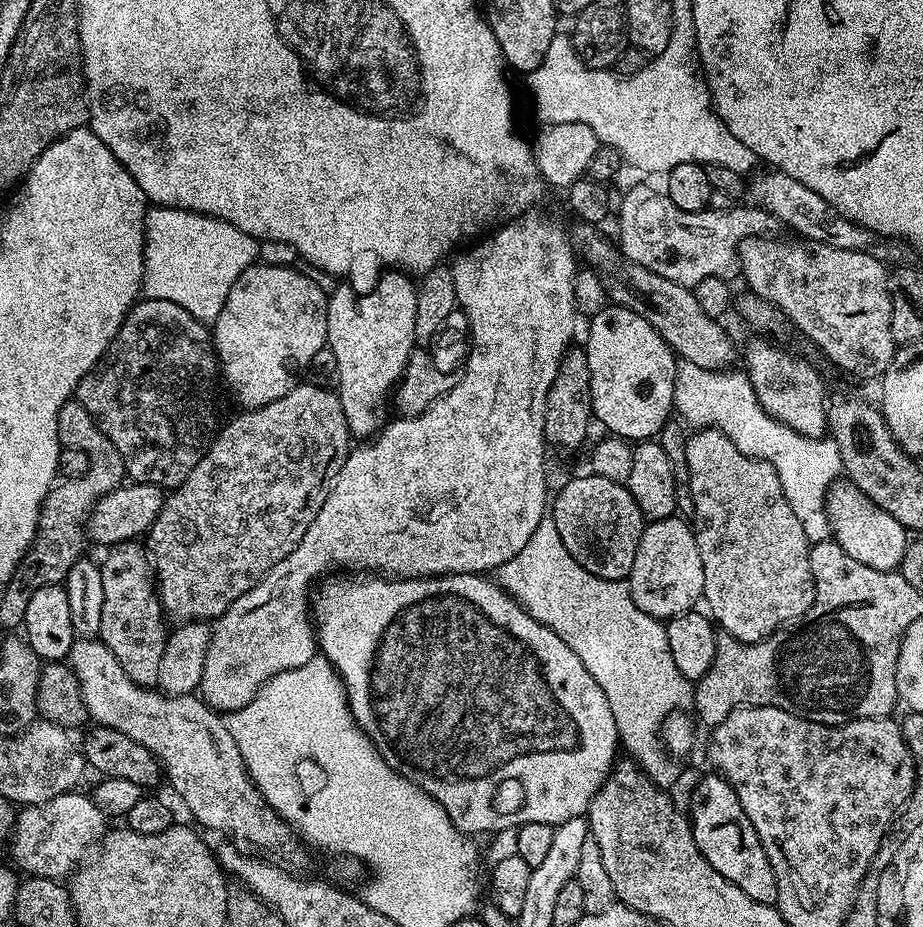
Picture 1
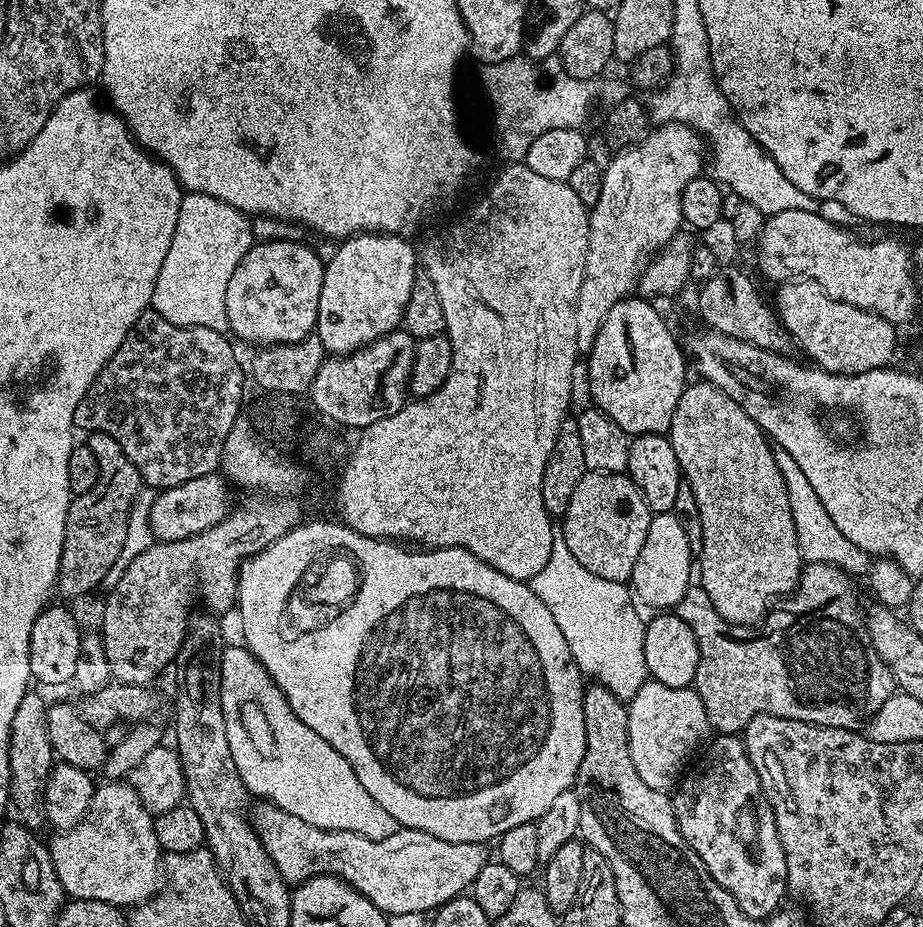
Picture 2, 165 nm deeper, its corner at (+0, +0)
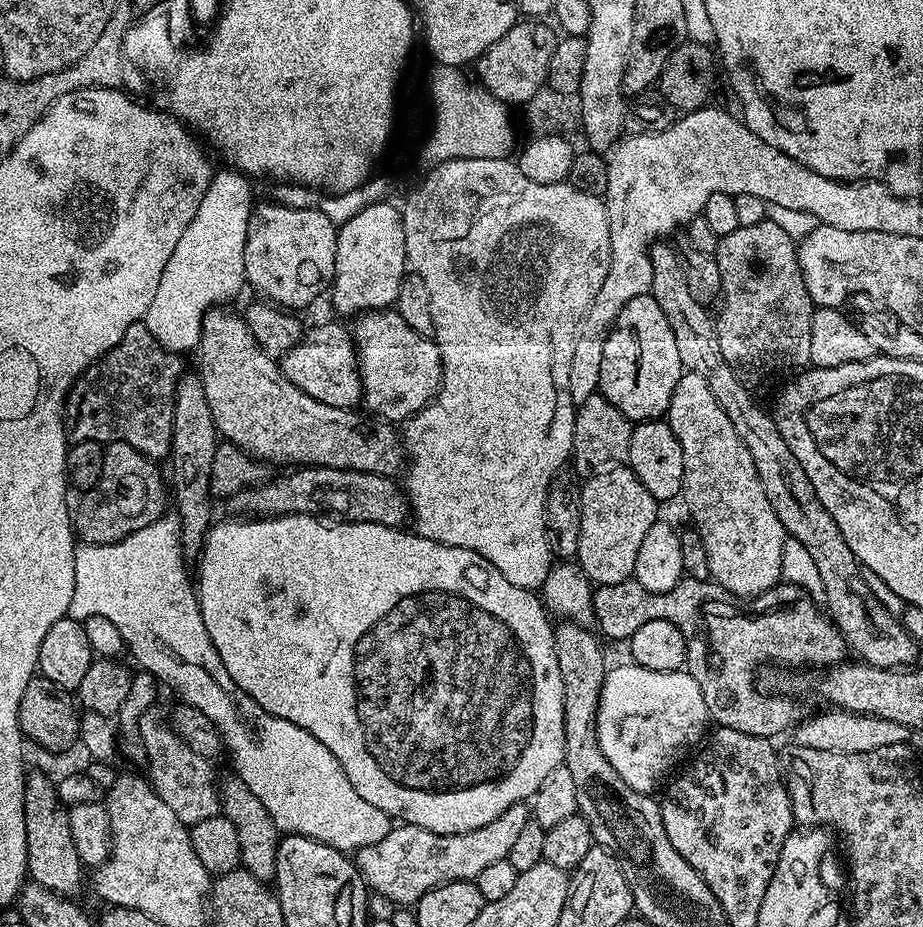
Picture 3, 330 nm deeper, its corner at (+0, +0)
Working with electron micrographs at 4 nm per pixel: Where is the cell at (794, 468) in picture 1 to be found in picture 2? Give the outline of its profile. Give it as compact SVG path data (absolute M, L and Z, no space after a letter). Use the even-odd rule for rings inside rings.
M781 450L776 452L776 461L791 498L790 508L794 517L795 536L798 538L801 559L805 563L818 561L838 565L840 569L851 576L867 575L872 563L871 556L854 545L854 542L846 538L842 534L842 530L839 530L834 524L830 514L827 513L826 508L819 501L818 494L814 491L813 486L807 481L806 474L802 473L802 469L798 467L798 462L794 461L794 458L790 458L790 454Z

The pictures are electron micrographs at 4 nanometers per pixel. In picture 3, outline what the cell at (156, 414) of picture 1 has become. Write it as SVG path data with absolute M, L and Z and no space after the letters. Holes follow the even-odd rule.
M142 322L132 324L122 334L122 342L102 357L95 370L82 373L68 391L64 427L69 441L96 440L105 446L126 442L153 462L165 459L172 451L176 387L186 372L180 360L177 353L163 348Z

